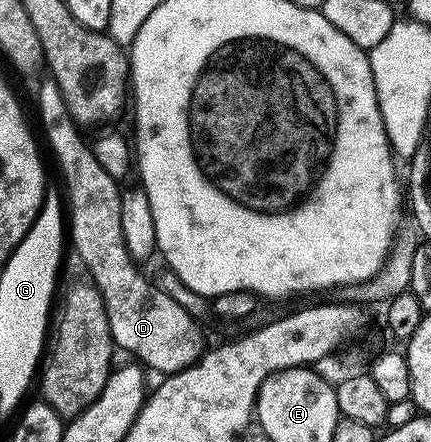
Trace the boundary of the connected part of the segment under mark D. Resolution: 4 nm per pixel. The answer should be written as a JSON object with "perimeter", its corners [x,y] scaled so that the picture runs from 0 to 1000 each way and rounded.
{"perimeter":[[[107,176],[93,195],[93,208],[88,213],[88,235],[93,240],[93,262],[97,267],[100,281],[107,285],[107,308],[116,321],[116,330],[135,357],[135,367],[144,380],[144,389],[148,394],[148,403],[153,407],[153,416],[158,421],[158,439],[153,430],[153,443],[158,450],[158,498],[167,502],[167,516],[162,507],[162,543],[172,548],[172,557],[188,584],[195,593],[197,602],[204,606],[206,620],[202,620],[216,636],[218,645],[225,649],[227,658],[237,665],[237,676],[244,683],[244,704],[251,706],[251,724],[253,724],[253,747],[255,756],[262,760],[262,769],[267,781],[283,794],[283,790],[311,801],[341,835],[353,833],[374,848],[404,846],[408,839],[425,837],[427,833],[445,826],[450,819],[457,819],[459,812],[469,805],[473,796],[473,781],[469,783],[469,760],[459,747],[462,735],[457,726],[448,724],[439,710],[434,710],[432,701],[411,688],[385,665],[371,649],[357,647],[350,652],[346,638],[339,633],[336,624],[327,620],[320,611],[318,602],[323,602],[313,586],[309,586],[302,572],[295,566],[295,552],[285,543],[285,518],[278,509],[278,439],[281,428],[271,405],[267,405],[260,396],[251,394],[237,376],[232,376],[232,367],[223,362],[218,353],[218,342],[211,335],[211,328],[190,312],[188,303],[181,299],[183,287],[172,269],[165,265],[162,256],[155,249],[155,238],[148,235],[146,217],[137,208],[137,199],[132,188],[121,176]]]}

